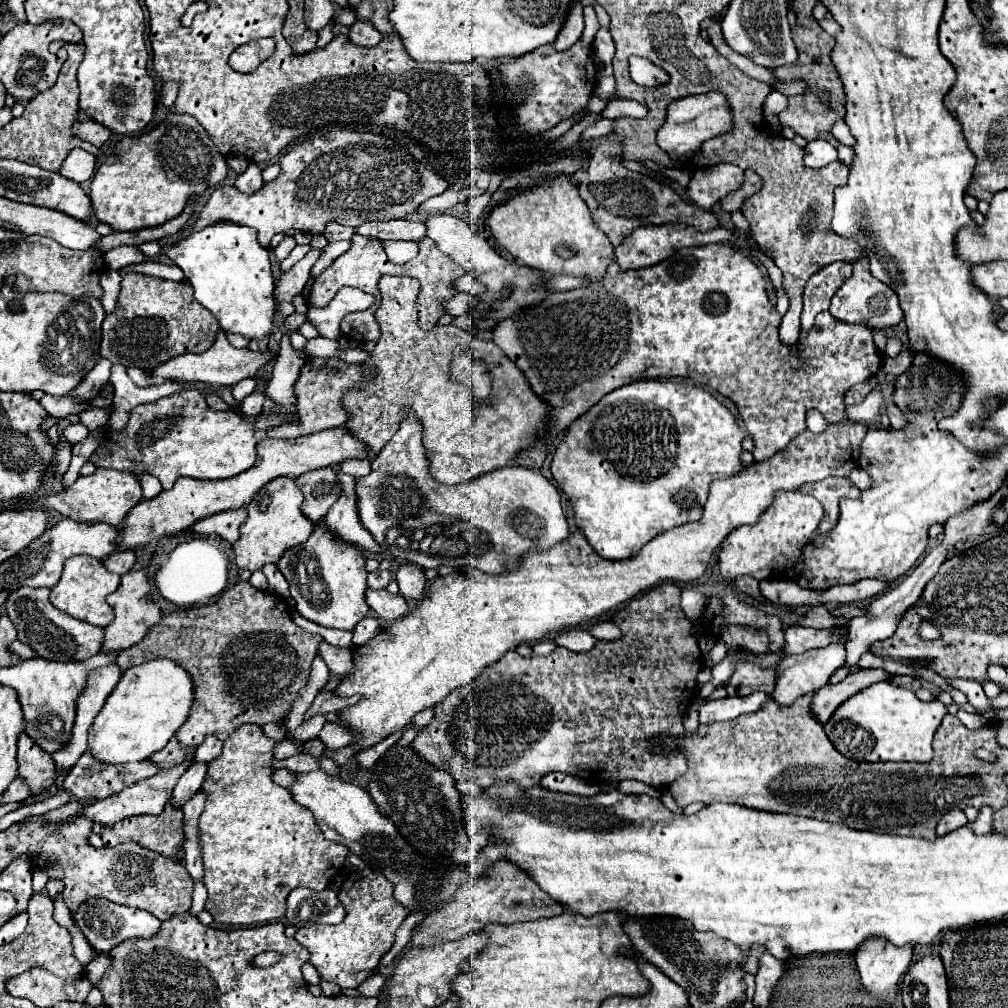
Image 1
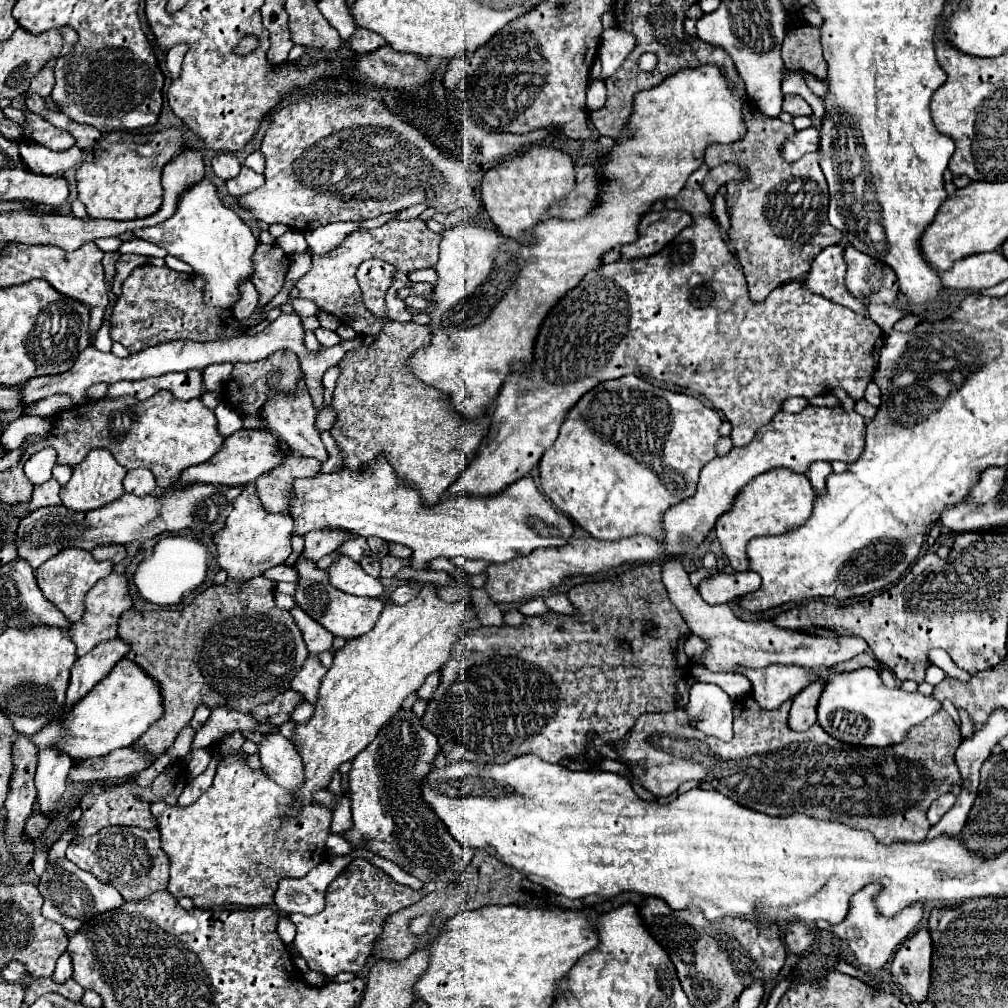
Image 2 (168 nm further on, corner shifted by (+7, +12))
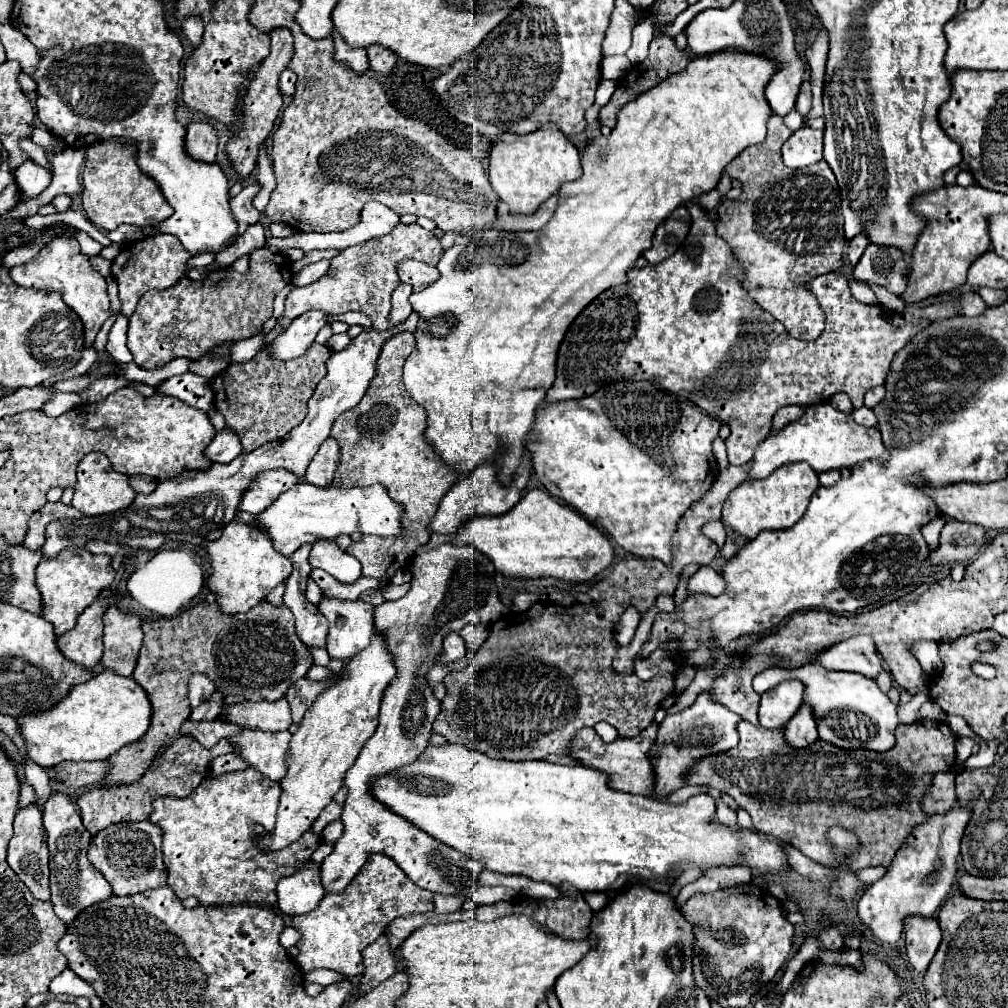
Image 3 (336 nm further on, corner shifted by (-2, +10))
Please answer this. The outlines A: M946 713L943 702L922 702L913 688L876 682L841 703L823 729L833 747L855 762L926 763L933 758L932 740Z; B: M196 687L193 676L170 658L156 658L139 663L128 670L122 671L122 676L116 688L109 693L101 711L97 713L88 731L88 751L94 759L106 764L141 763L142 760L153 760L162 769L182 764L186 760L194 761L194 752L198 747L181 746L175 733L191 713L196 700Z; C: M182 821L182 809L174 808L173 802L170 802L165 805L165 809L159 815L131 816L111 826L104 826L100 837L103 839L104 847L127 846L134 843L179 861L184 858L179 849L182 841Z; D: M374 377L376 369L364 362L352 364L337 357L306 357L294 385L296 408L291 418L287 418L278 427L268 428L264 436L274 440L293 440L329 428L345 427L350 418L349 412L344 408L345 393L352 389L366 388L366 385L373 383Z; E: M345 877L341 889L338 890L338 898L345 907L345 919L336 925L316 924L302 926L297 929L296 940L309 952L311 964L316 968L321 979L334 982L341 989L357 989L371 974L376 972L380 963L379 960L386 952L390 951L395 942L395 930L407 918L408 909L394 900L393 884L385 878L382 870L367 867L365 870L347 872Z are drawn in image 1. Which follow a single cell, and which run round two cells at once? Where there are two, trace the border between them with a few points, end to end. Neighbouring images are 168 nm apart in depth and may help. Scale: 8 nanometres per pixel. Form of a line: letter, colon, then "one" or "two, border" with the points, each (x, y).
A: one
B: two, border (174, 736), (162, 748), (150, 758)
C: one
D: one
E: one

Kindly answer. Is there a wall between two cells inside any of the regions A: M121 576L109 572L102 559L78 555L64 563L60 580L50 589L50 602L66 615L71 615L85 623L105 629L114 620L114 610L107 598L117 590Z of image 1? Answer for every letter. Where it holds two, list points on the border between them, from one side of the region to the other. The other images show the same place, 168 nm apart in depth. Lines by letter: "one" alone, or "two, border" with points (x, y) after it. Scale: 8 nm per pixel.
A: one

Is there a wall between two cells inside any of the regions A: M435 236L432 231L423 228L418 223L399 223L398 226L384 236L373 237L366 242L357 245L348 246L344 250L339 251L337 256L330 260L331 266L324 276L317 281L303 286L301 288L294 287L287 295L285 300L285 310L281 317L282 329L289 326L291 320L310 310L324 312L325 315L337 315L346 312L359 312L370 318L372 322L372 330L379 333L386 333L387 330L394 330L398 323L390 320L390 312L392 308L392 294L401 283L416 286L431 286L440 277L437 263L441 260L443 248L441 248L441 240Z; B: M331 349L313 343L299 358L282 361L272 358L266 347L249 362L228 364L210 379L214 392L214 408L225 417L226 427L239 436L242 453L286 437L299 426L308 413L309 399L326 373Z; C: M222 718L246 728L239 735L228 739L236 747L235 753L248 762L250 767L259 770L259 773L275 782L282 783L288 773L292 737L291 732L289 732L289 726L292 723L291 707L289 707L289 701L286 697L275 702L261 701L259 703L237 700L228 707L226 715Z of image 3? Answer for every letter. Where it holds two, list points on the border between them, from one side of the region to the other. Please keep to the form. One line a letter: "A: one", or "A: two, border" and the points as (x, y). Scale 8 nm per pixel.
A: two, border (436, 267), (414, 259), (403, 260), (397, 266), (401, 282)
B: one
C: two, border (246, 729), (267, 731), (288, 730)

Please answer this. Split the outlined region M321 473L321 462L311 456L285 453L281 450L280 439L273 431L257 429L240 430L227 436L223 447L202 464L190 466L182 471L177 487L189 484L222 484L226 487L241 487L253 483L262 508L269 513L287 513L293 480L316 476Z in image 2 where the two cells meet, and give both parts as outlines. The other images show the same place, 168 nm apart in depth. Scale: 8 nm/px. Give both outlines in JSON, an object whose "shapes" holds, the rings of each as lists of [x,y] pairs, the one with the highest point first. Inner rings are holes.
{"shapes":[[[[242,427],[225,438],[223,447],[212,458],[182,471],[176,485],[177,487],[185,487],[189,484],[204,483],[241,487],[241,485],[254,483],[258,476],[264,474],[264,472],[273,471],[273,468],[282,464],[286,455],[287,453],[281,450],[280,439],[273,434],[273,431],[259,431]]],[[[287,453],[282,464],[258,476],[253,485],[262,508],[269,513],[287,513],[293,480],[321,473],[321,462],[311,456]]]]}

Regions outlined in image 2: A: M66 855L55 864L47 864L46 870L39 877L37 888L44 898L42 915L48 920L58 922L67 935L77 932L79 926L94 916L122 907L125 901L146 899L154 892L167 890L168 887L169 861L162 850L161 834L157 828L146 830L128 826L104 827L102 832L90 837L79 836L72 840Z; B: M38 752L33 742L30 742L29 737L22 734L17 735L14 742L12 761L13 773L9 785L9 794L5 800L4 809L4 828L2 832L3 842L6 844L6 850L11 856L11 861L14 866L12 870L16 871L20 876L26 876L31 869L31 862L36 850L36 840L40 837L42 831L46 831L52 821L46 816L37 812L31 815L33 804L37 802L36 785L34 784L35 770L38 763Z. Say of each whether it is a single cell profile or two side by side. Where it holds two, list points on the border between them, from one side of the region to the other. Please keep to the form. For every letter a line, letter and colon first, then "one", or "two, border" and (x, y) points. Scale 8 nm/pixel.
A: two, border (66, 857), (83, 869), (90, 871), (103, 883), (111, 885), (125, 900)
B: two, border (31, 815), (27, 819), (25, 833), (35, 841)

